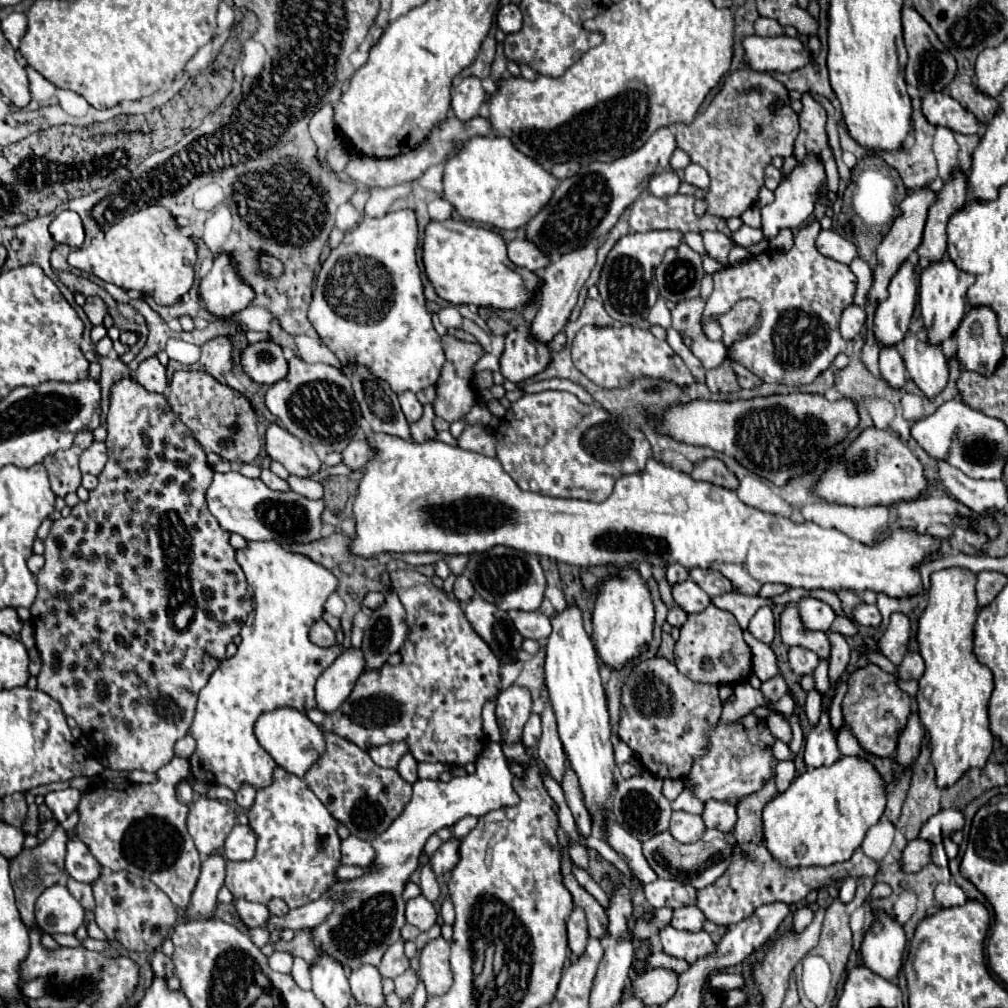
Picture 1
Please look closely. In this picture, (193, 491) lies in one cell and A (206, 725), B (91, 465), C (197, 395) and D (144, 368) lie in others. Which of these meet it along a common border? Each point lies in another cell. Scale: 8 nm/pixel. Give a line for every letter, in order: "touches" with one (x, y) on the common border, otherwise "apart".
A: touches (249, 588)
B: touches (107, 457)
C: touches (183, 423)
D: touches (144, 387)

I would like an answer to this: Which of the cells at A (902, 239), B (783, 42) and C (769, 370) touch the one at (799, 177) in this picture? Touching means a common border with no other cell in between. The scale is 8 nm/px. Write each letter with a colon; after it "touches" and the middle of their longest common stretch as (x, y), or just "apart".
A: apart
B: apart
C: touches (803, 224)

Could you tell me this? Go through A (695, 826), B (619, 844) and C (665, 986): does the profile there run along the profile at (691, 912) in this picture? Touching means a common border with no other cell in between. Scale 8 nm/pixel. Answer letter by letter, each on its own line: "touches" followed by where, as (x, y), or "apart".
A: apart
B: apart
C: apart

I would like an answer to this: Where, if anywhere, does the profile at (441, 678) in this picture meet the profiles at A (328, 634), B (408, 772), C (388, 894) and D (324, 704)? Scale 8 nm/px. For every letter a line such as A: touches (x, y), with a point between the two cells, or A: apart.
A: apart
B: touches (414, 757)
C: touches (481, 751)
D: touches (350, 692)

